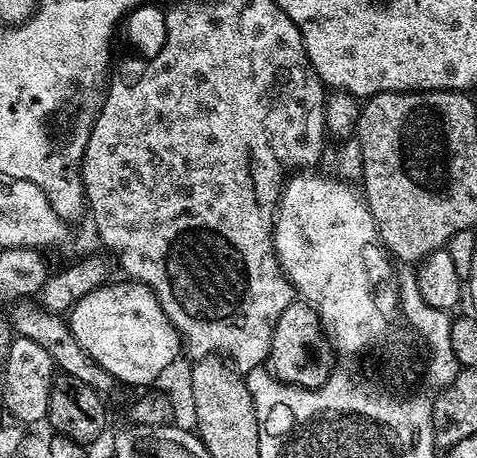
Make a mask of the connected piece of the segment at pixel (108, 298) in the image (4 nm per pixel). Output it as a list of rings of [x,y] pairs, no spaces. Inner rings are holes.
[[[120,278],[117,284],[109,282],[95,288],[72,305],[66,319],[78,346],[119,383],[151,385],[182,352],[180,333],[162,310],[156,293],[139,280]]]

